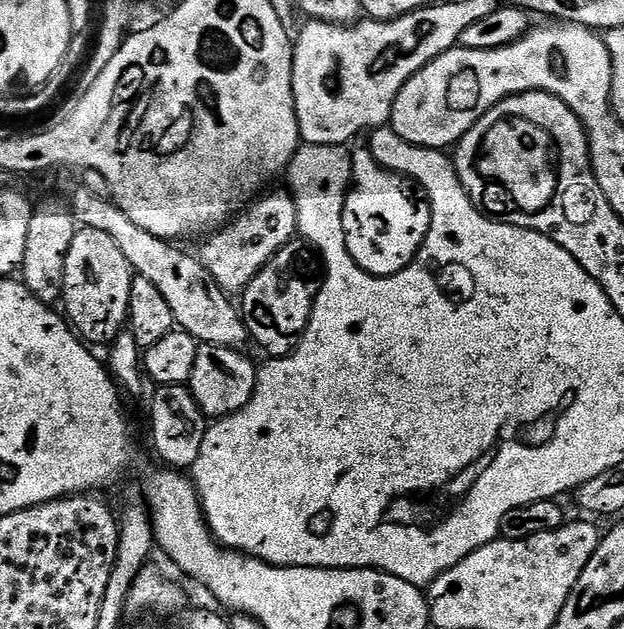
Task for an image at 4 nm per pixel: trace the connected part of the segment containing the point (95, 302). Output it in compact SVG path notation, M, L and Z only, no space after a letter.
M80 227L65 258L65 286L61 308L72 329L88 345L110 346L129 324L129 294L133 273L117 242L101 230Z

